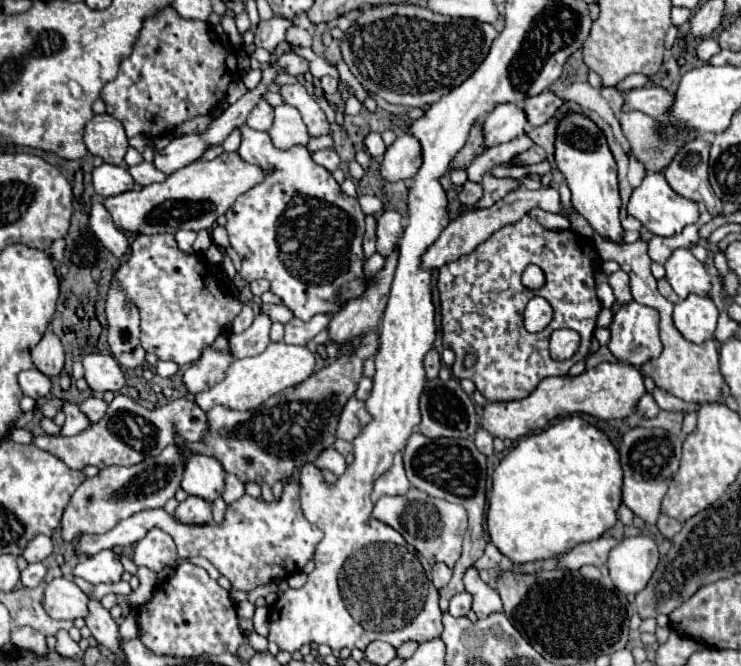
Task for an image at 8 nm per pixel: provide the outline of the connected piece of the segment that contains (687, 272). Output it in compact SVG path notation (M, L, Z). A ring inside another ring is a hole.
M677 248L671 258L665 262L667 280L679 298L687 294L709 296L711 292L711 274L703 262L699 262L689 250Z

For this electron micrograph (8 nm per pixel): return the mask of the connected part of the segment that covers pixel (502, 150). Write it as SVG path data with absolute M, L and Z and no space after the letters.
M523 134L523 136L513 138L511 142L487 148L479 158L475 158L475 162L471 162L471 166L467 168L467 178L471 182L481 182L483 174L489 172L493 166L509 162L515 154L519 154L523 150L529 150L531 146L533 146L533 140L527 134Z

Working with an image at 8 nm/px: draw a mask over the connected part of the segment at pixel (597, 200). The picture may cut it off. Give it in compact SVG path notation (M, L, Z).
M569 114L559 122L555 148L555 162L573 194L573 208L601 238L623 244L623 228L619 222L621 198L617 190L617 166L603 132L589 118L581 114Z

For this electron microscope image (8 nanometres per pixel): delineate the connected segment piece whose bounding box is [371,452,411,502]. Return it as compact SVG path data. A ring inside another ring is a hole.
M397 452L393 466L375 482L371 500L377 502L383 494L405 494L409 490L409 486L411 484L407 480L405 468L403 468L403 452Z

